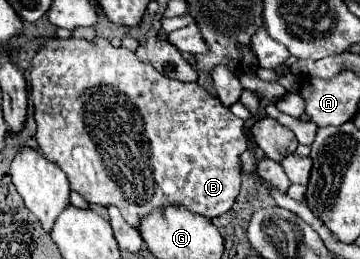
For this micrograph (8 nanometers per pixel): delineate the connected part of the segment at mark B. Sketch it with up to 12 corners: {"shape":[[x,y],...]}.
{"shape":[[104,37],[40,49],[36,141],[136,227],[240,191],[244,121]]}

